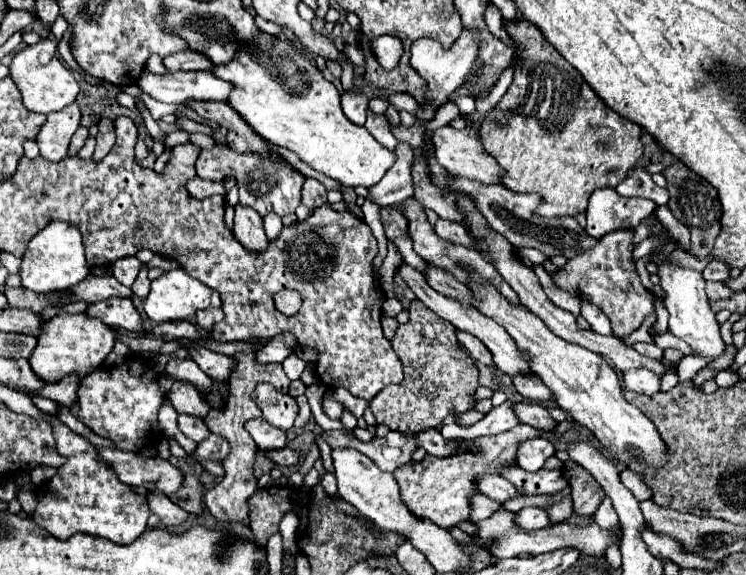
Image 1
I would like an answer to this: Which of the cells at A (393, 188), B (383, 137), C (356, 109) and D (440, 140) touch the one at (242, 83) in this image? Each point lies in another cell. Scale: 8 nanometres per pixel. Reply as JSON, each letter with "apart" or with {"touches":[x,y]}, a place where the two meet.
{"A":{"touches":[386,172]},"B":{"touches":[376,139]},"C":{"touches":[346,116]},"D":"apart"}

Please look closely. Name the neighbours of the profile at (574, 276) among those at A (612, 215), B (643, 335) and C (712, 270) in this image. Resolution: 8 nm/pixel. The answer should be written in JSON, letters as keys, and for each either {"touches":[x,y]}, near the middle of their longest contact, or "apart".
{"A":{"touches":[614,230]},"B":{"touches":[640,325]},"C":"apart"}

